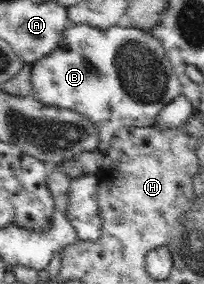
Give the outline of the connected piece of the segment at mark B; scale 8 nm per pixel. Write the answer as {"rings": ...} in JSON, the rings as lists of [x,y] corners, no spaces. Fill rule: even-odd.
{"rings":[[[69,24],[63,32],[57,50],[48,57],[33,62],[31,82],[38,101],[57,108],[78,112],[98,128],[100,144],[97,150],[105,152],[112,137],[124,127],[153,127],[161,111],[182,91],[181,81],[174,73],[168,55],[150,31],[133,26],[110,26],[104,30],[90,24]]]}

